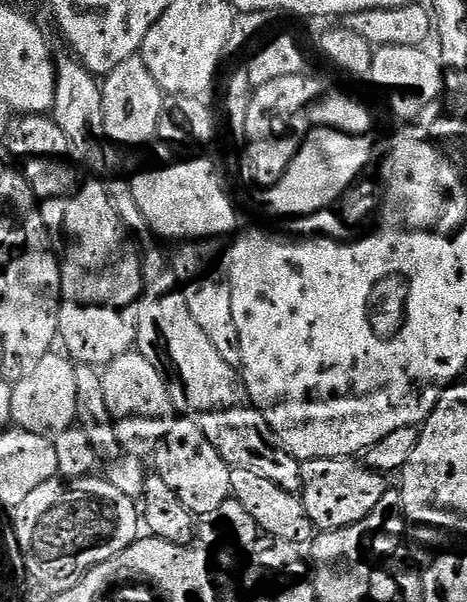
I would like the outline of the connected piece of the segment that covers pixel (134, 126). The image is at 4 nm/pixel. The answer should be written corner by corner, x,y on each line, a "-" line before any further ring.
141,55
120,62
116,70
106,73
101,85
104,98
104,130
108,130
108,138
119,146
146,144
150,139
153,141
158,134
164,93
156,78
148,74
148,66

